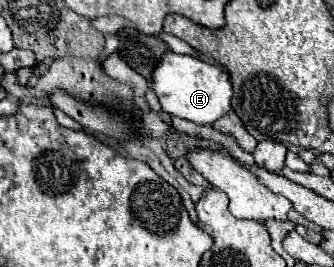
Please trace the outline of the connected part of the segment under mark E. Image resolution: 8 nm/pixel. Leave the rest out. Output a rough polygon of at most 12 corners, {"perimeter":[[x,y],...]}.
{"perimeter":[[166,52],[150,88],[164,112],[200,126],[230,110],[216,64]]}

